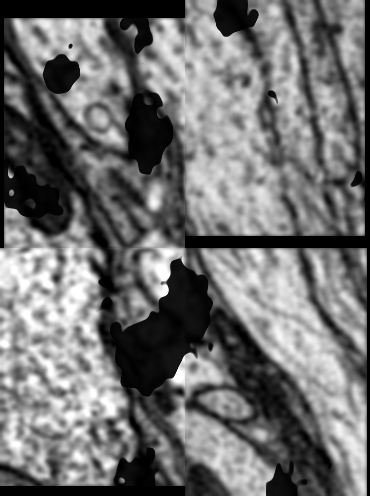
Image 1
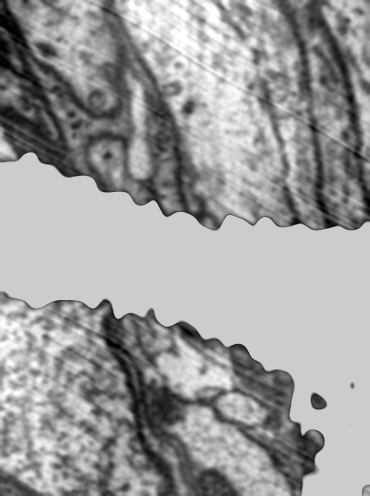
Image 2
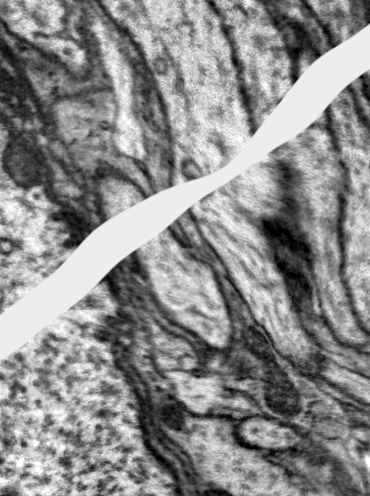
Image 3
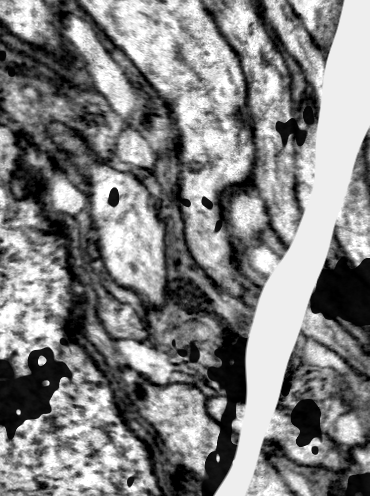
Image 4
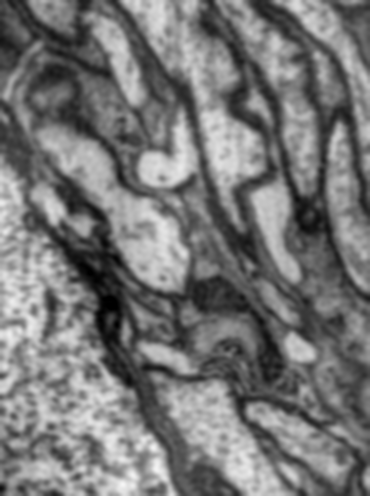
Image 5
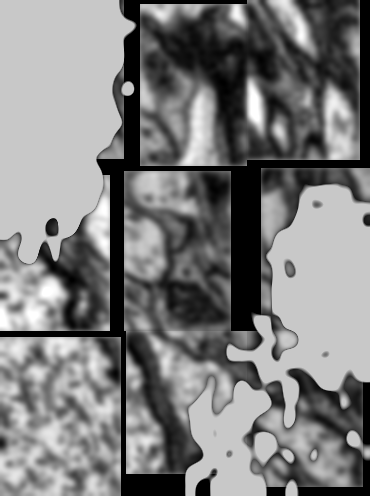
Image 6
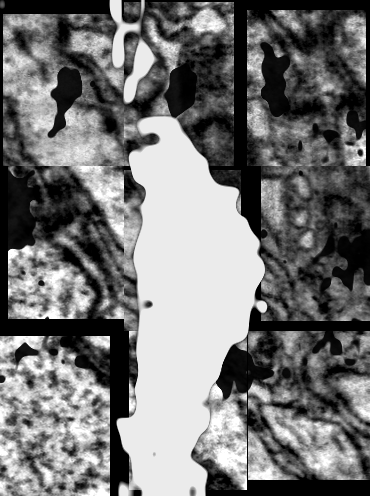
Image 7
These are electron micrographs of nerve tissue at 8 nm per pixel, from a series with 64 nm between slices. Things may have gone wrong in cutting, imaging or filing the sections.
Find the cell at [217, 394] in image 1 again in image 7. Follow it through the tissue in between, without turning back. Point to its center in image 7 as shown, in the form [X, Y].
[325, 449]

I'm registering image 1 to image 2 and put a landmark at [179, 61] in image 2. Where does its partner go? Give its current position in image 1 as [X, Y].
[184, 81]

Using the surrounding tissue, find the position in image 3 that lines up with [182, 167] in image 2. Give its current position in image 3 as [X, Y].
[167, 156]

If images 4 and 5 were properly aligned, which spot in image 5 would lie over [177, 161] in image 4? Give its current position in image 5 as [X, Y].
[193, 171]

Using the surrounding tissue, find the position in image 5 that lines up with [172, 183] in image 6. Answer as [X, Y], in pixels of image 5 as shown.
[181, 164]

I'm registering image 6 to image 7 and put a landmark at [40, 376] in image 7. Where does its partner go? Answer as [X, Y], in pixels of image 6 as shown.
[49, 363]

